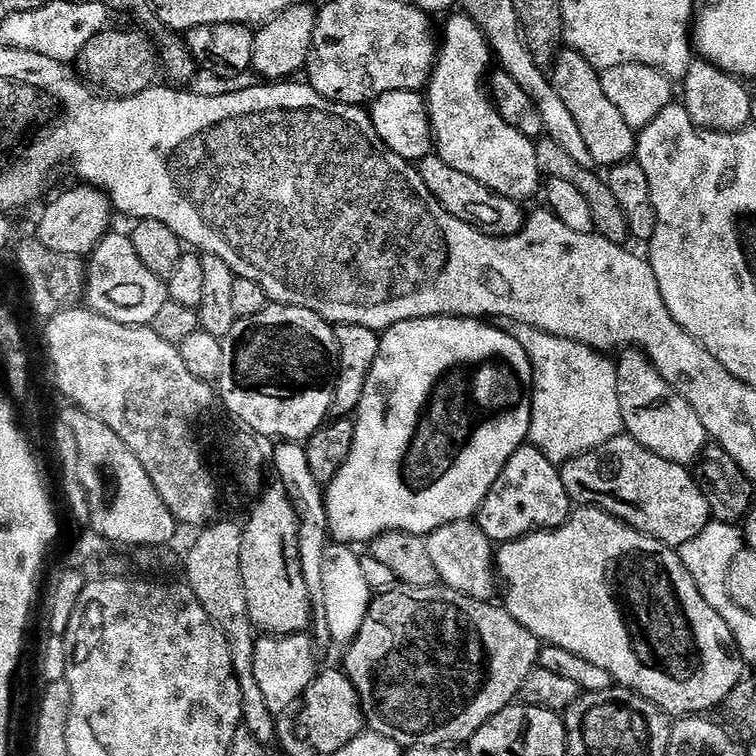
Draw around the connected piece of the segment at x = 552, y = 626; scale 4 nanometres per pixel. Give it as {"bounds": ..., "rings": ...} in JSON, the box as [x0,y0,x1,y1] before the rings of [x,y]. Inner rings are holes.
{"bounds":[494,506,746,718],"rings":[[[580,506],[560,528],[549,528],[547,532],[532,532],[528,536],[523,536],[521,540],[511,540],[509,544],[499,545],[494,556],[494,564],[499,575],[501,572],[505,582],[508,583],[506,607],[509,614],[519,624],[526,626],[530,634],[534,634],[544,644],[560,646],[562,650],[570,650],[570,654],[578,654],[578,658],[594,662],[594,666],[602,666],[602,670],[606,670],[606,674],[610,674],[619,687],[637,692],[651,704],[657,704],[661,712],[669,717],[683,718],[707,713],[709,711],[707,708],[712,708],[715,704],[716,707],[723,705],[725,698],[732,693],[734,686],[739,684],[745,675],[746,665],[744,659],[737,653],[736,643],[730,634],[730,626],[726,626],[726,622],[722,622],[722,618],[714,614],[710,606],[706,606],[702,594],[698,594],[698,586],[694,586],[694,578],[690,578],[687,563],[680,555],[677,549],[668,547],[652,536],[635,532],[601,508]]]}

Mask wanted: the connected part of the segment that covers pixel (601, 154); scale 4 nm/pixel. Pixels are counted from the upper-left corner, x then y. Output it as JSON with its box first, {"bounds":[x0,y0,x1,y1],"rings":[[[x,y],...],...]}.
{"bounds":[550,50,637,166],"rings":[[[571,50],[557,51],[550,68],[550,79],[558,98],[565,103],[566,116],[576,123],[576,132],[594,163],[611,166],[633,159],[637,133],[630,126],[626,126],[626,118],[622,118],[622,114],[618,114],[614,107],[614,102],[606,98],[606,93],[602,91],[600,72],[592,68],[590,62],[582,58],[582,54]]]}

